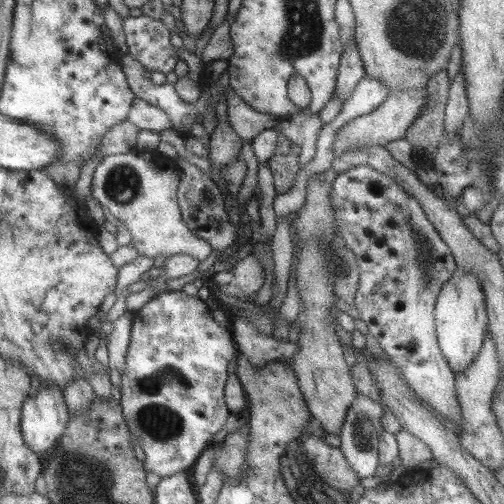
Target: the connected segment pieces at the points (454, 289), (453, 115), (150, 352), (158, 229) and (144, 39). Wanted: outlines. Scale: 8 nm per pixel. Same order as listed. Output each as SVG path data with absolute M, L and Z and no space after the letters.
M457 269L442 287L435 304L435 323L438 344L454 374L466 370L478 358L489 328L485 294L480 281L473 275Z
M461 70L451 82L445 108L445 132L456 134L469 117L469 103L466 97L466 84Z
M181 290L164 291L132 313L131 331L130 348L128 347L126 355L126 368L121 374L120 405L123 410L125 423L128 425L132 436L138 440L144 454L146 454L146 461L143 462L146 473L157 474L160 479L179 473L186 473L192 466L194 467L196 465L197 459L206 449L213 445L213 436L224 428L224 424L228 420L228 415L232 412L227 407L227 402L225 401L225 382L230 376L227 366L235 359L238 353L237 344L233 339L230 327L228 329L224 328L214 320L212 310L206 305L205 301L200 299L200 297L186 294Z
M132 148L127 153L106 155L94 171L90 196L98 200L107 212L122 222L132 234L131 245L140 255L148 258L156 258L156 256L168 258L173 254L189 254L199 261L203 261L212 254L214 248L208 241L203 241L202 238L193 234L190 227L184 222L177 199L178 169L175 159L162 155L156 149L142 151Z
M134 14L124 19L123 27L126 33L128 52L135 59L138 59L150 72L157 70L168 74L168 72L174 71L174 66L180 60L184 60L188 65L187 75L197 82L200 78L200 73L205 70L201 56L197 56L184 46L174 46L173 42L170 41L174 32L164 25L161 20L155 20L143 14Z

